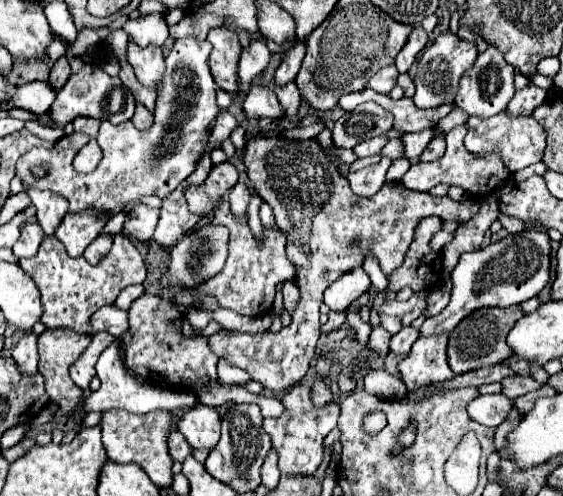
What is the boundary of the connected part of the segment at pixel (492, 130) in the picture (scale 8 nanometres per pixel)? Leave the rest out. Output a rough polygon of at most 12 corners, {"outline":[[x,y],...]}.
{"outline":[[468,118],[466,150],[496,154],[512,172],[544,156],[534,118]]}

